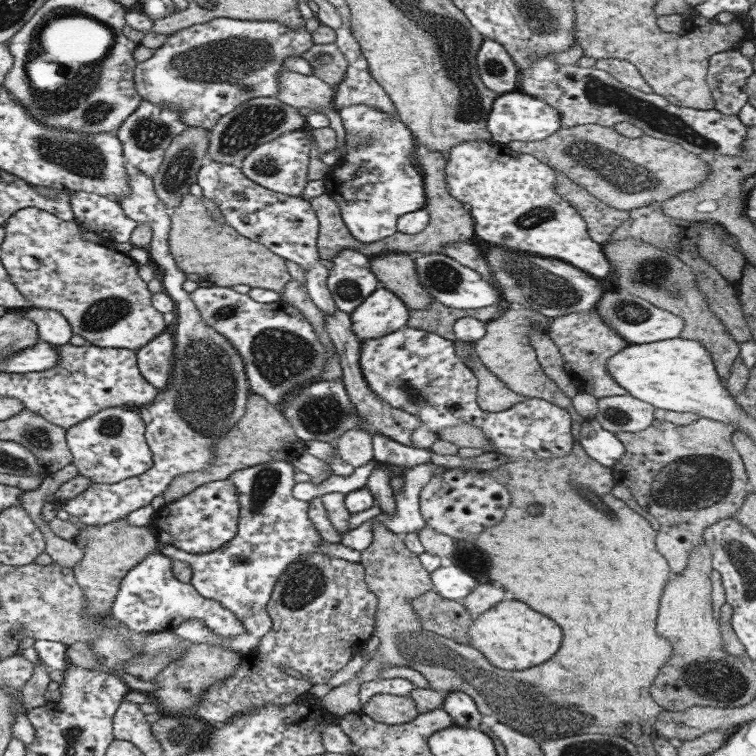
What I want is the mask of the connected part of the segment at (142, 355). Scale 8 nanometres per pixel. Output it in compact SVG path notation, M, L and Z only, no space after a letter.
M164 331L136 351L138 369L142 377L159 390L164 390L169 385L174 347L175 338Z

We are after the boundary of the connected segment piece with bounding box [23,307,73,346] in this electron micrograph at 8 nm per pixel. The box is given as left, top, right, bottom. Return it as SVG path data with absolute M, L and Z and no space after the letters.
M29 307L23 311L26 318L37 324L40 340L58 346L65 345L72 338L70 323L56 310Z

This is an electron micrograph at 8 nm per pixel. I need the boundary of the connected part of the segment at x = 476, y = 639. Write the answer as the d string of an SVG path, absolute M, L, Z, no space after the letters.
M504 600L479 614L467 632L471 645L480 650L496 668L526 670L550 660L560 648L560 626L548 616L530 610L524 602Z

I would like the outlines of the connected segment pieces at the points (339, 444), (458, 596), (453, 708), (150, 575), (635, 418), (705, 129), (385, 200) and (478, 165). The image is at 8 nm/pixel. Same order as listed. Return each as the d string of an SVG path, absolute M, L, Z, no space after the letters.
M348 431L336 441L336 449L345 463L358 468L374 459L372 439L371 432Z
M456 565L438 567L429 573L433 590L442 598L461 601L479 584L474 577Z
M454 691L444 695L442 709L450 714L454 725L480 730L483 716L469 694Z
M159 551L153 552L151 555L148 555L140 564L137 564L131 571L128 571L128 574L122 579L118 594L115 596L113 605L111 606L110 612L113 614L115 619L118 619L120 622L123 622L123 625L130 629L131 632L134 633L161 633L164 631L173 631L178 625L181 625L184 621L190 621L194 619L198 619L200 621L204 621L207 627L210 627L213 630L213 633L217 636L218 640L220 641L211 641L208 645L216 645L217 647L222 647L223 649L228 649L229 651L234 651L235 653L238 650L233 650L231 646L227 646L223 644L224 641L229 641L233 639L236 635L241 635L245 633L245 626L236 618L236 615L231 611L228 610L225 606L222 606L219 602L216 602L212 599L204 598L190 583L180 582L174 575L173 575L173 562L171 561L171 557L160 553Z
M632 395L607 396L598 399L594 418L613 433L638 432L652 424L655 410L655 406Z
M545 54L532 63L530 68L520 69L517 90L542 99L556 109L561 116L561 126L570 128L580 125L613 127L628 121L642 130L644 135L677 142L688 152L700 154L711 152L726 156L741 155L741 144L747 131L736 114L722 114L715 108L696 110L670 104L663 96L646 94L622 84L604 70L578 67L576 64L558 67L554 61L557 54Z
M354 104L339 110L347 135L346 149L340 161L330 165L330 172L323 178L325 193L339 204L341 217L354 239L374 243L398 231L398 219L409 212L424 209L426 204L424 173L413 155L416 138L411 130L393 114L387 114L365 104Z
M491 140L488 141L464 141L456 146L453 146L449 150L450 157L445 161L444 176L445 182L447 182L448 192L457 200L464 204L470 204L471 215L474 221L475 234L480 237L486 243L492 246L502 246L502 248L508 248L508 250L514 250L516 252L530 253L532 256L542 256L542 258L556 258L562 260L562 262L569 263L571 266L586 272L589 276L592 276L598 280L605 278L612 270L611 264L608 262L604 252L603 245L594 242L587 232L587 222L582 218L582 215L575 209L575 206L571 205L565 198L562 198L561 194L557 193L555 184L557 181L557 172L544 162L540 162L534 155L524 154L513 151L507 144L494 143Z

